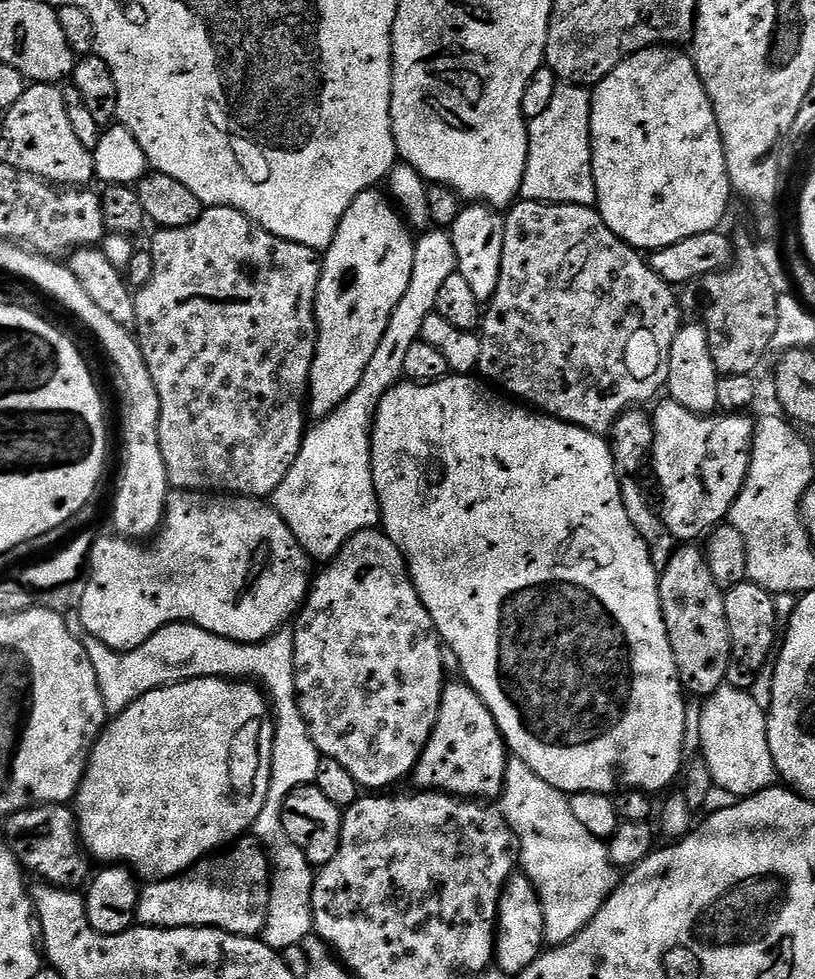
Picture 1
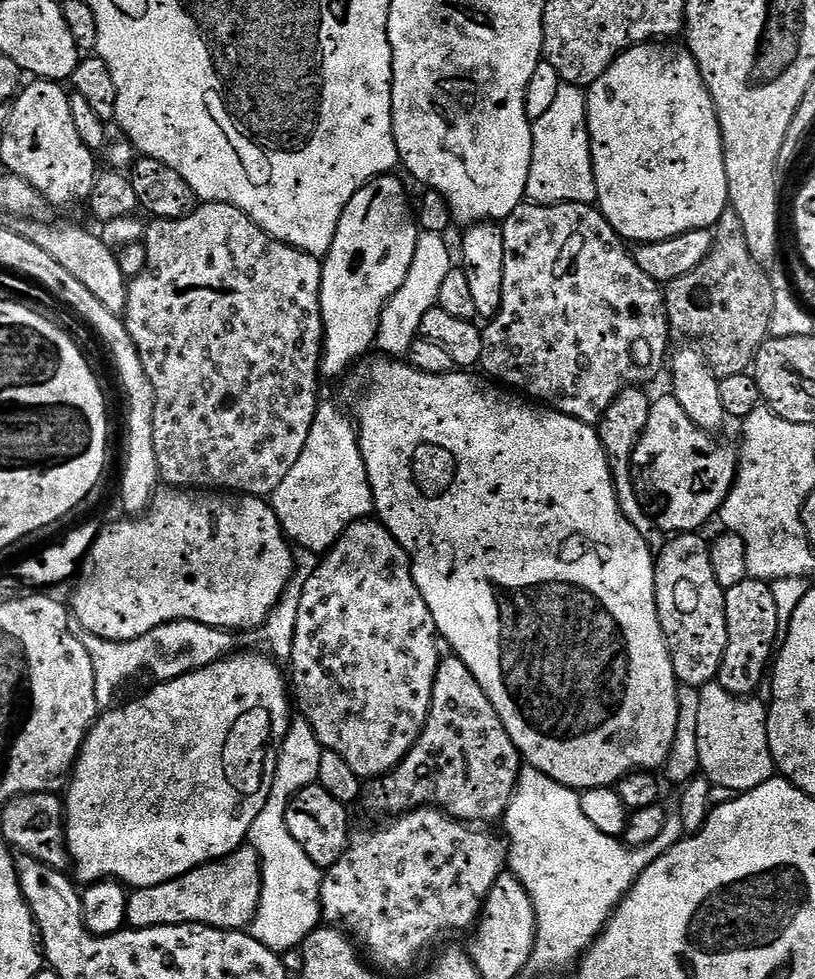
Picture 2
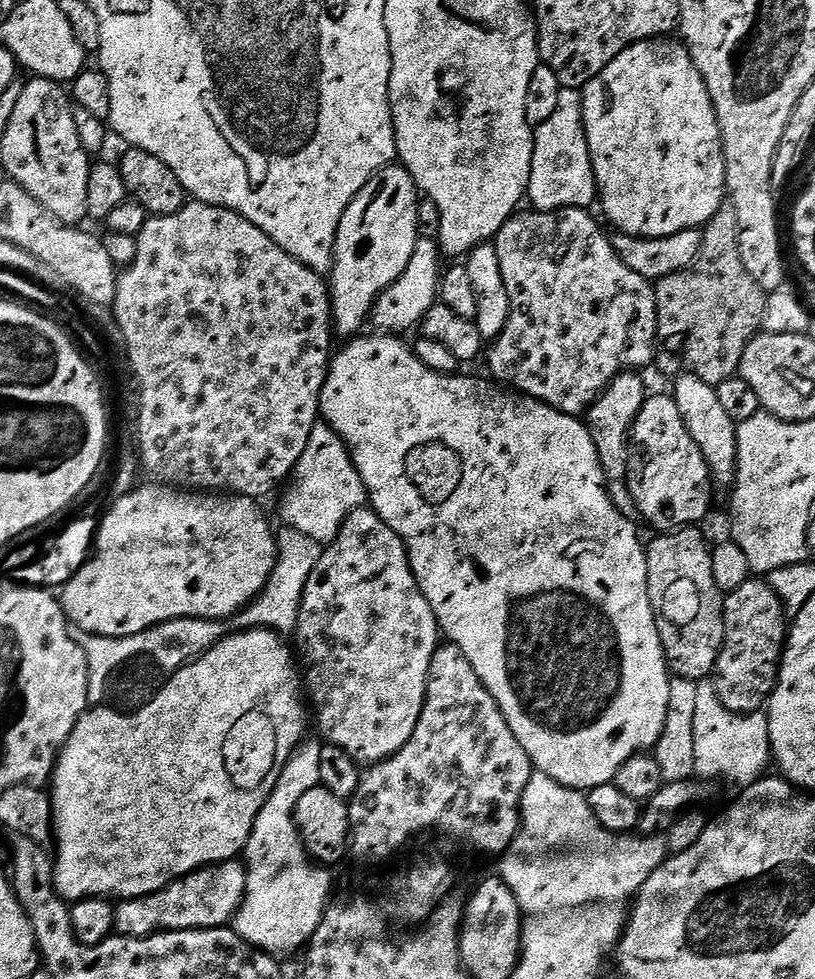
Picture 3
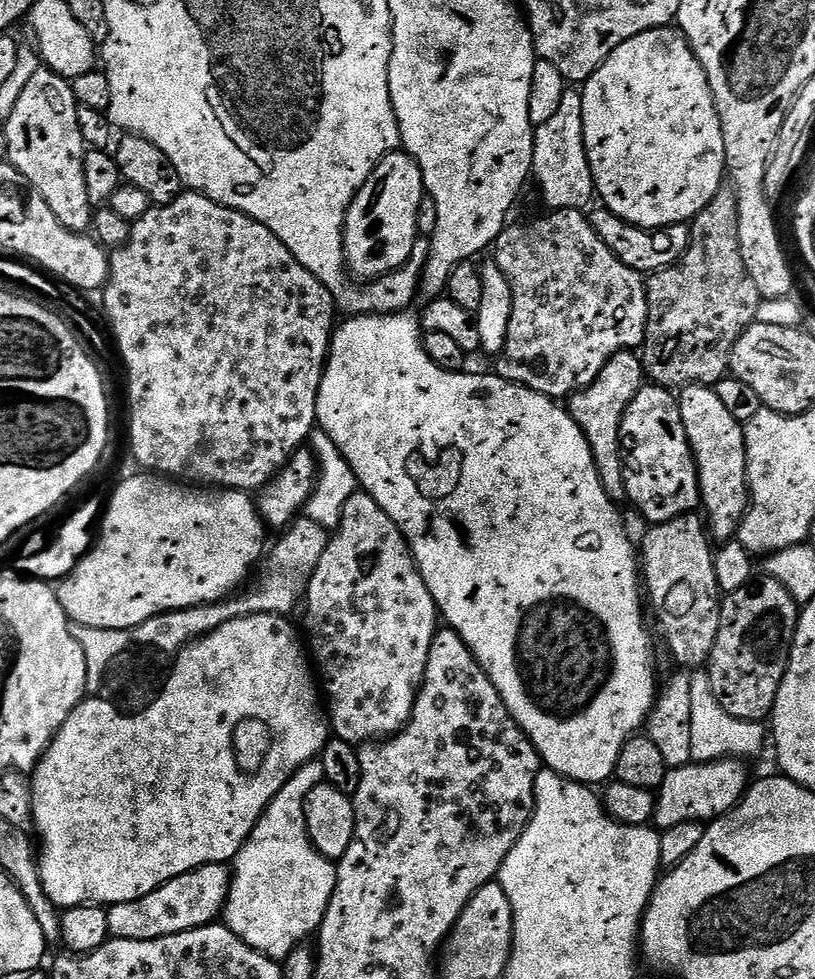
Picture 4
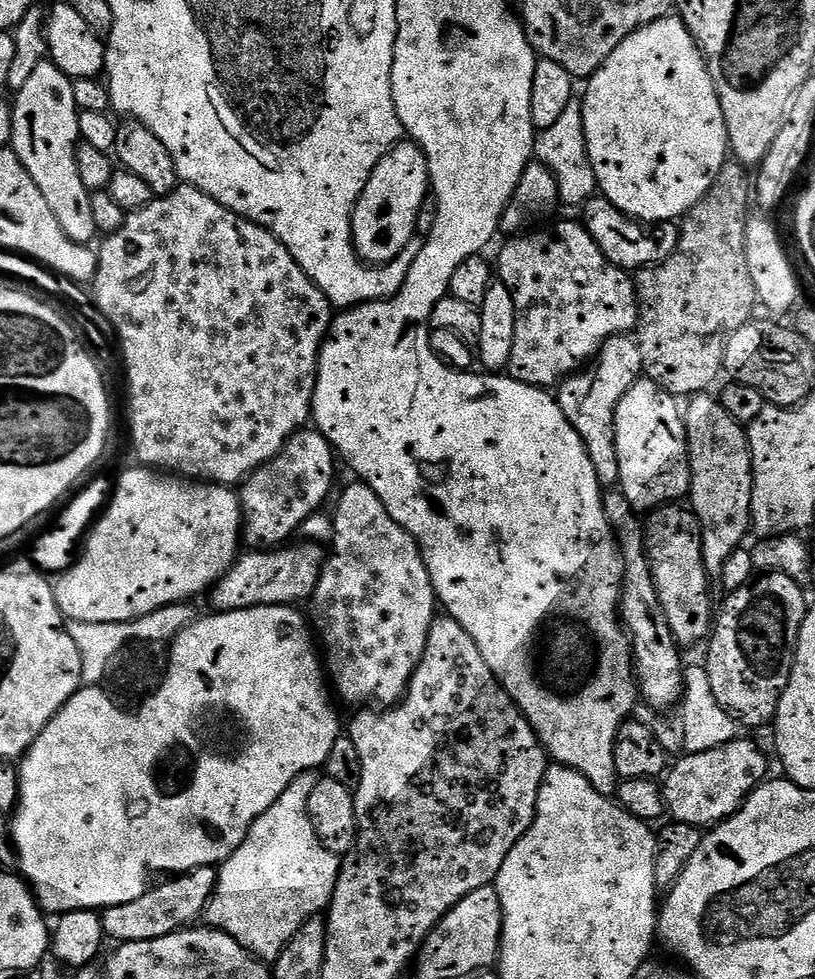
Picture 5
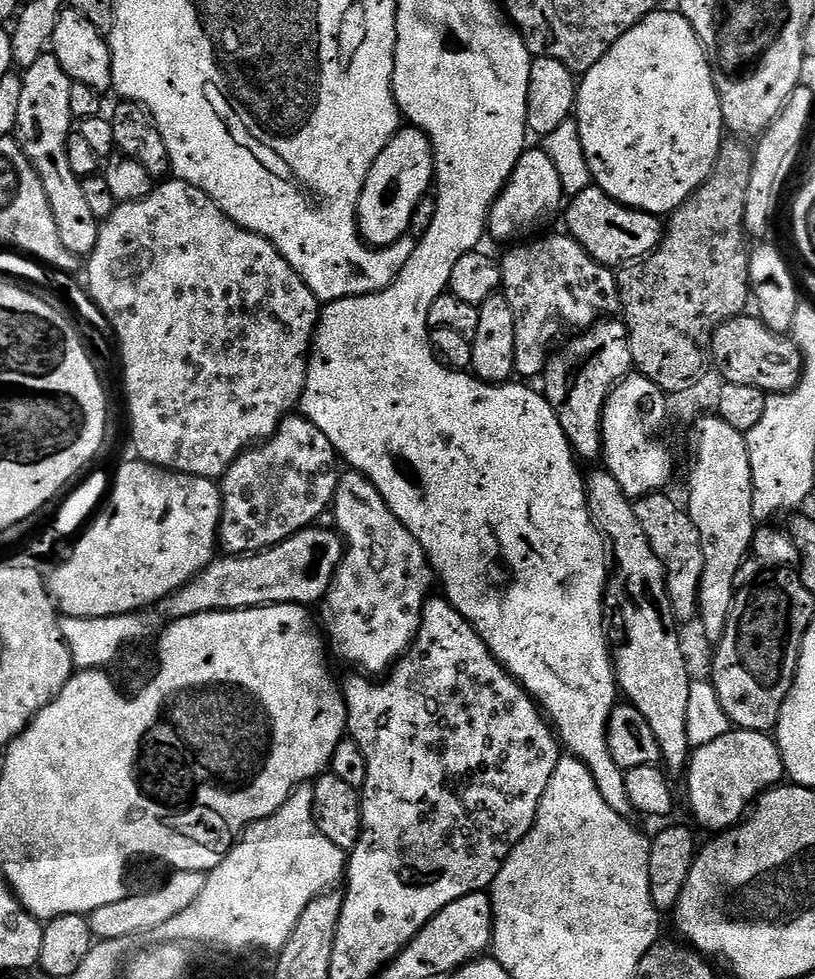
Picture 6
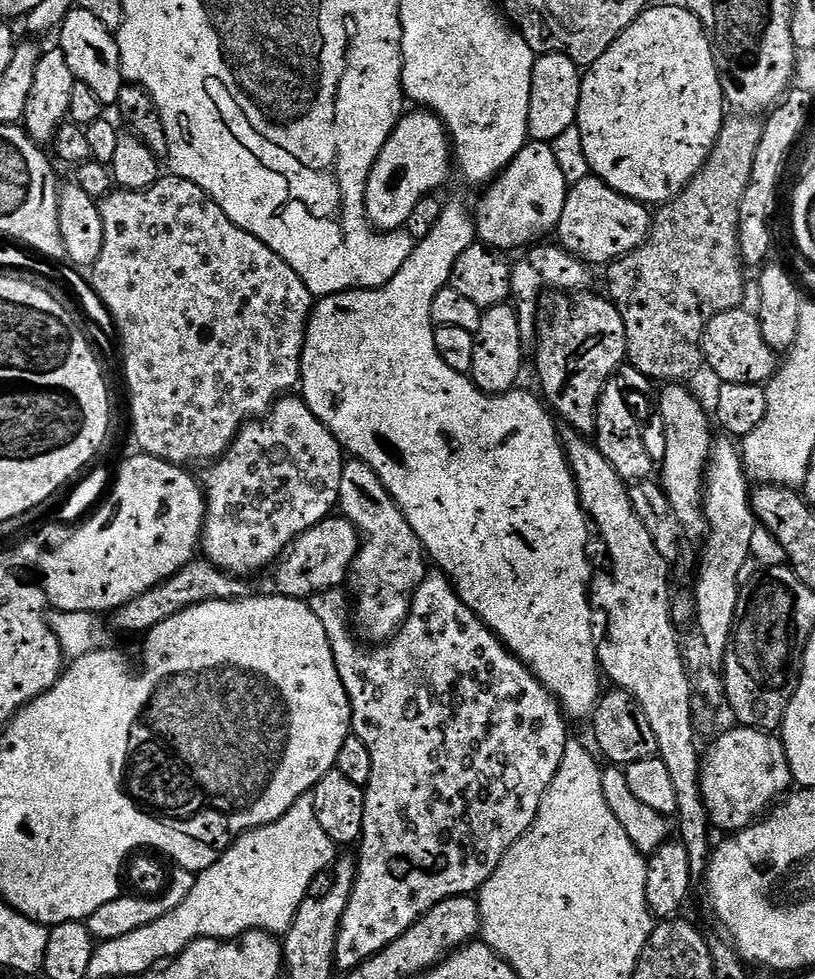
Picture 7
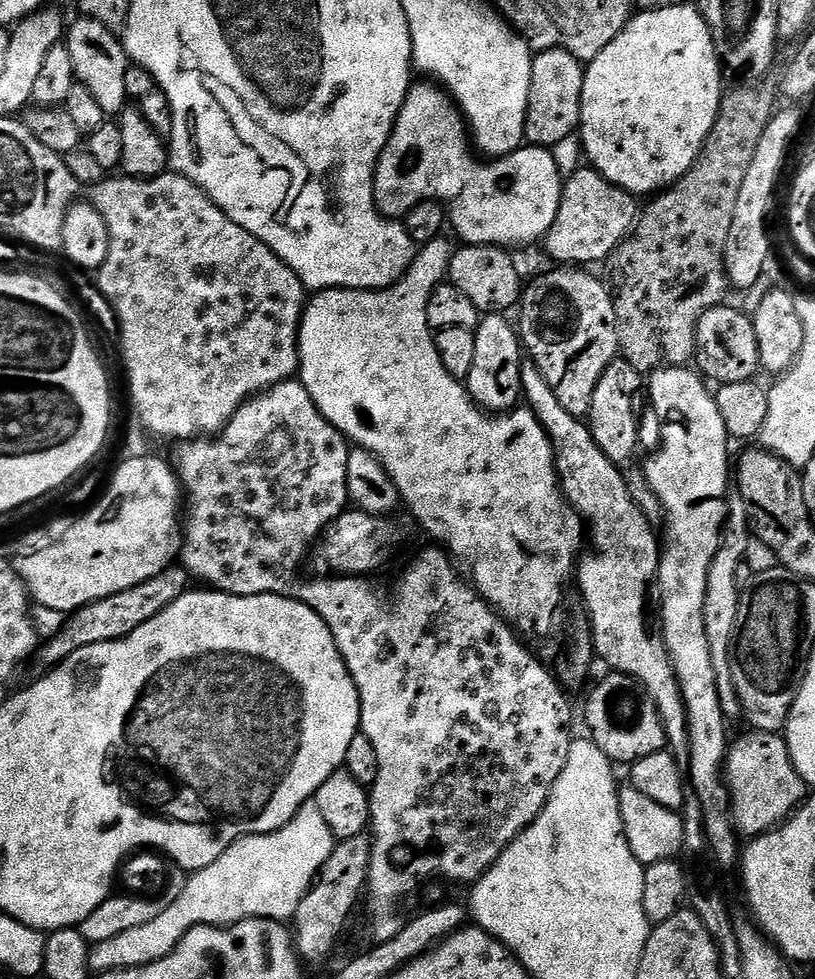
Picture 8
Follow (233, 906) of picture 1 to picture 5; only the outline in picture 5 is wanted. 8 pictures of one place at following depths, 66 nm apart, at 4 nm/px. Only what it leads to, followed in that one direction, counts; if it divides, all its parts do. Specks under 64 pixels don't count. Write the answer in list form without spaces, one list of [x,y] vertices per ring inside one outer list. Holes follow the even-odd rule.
[[[215,867],[196,868],[175,878],[168,878],[165,884],[149,887],[142,898],[134,898],[134,902],[122,902],[118,906],[103,909],[100,921],[104,927],[104,935],[109,941],[116,940],[120,944],[130,942],[146,942],[154,938],[162,938],[171,932],[181,931],[205,915],[212,895],[216,893]]]

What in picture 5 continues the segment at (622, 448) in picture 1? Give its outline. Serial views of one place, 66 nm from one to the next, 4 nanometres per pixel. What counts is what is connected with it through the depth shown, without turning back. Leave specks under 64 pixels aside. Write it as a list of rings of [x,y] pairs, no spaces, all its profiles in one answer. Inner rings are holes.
[[[631,335],[612,336],[596,353],[594,359],[583,370],[577,370],[564,377],[555,389],[554,395],[566,422],[578,430],[578,438],[590,454],[590,463],[598,474],[601,485],[616,486],[620,483],[618,474],[618,450],[614,446],[614,414],[622,394],[644,376],[642,350]]]

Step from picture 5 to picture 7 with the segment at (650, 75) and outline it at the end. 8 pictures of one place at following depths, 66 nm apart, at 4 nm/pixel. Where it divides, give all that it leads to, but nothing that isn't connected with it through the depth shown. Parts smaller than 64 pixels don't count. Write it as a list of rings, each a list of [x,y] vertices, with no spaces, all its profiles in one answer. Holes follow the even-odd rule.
[[[660,4],[657,8],[645,8],[644,13],[616,39],[614,46],[610,46],[610,50],[606,50],[606,54],[602,54],[602,58],[598,58],[598,62],[591,64],[583,73],[575,128],[582,134],[582,146],[586,150],[591,175],[605,180],[610,187],[621,192],[623,196],[629,196],[631,200],[638,200],[645,206],[659,206],[673,200],[696,177],[698,170],[704,168],[725,119],[726,101],[720,85],[720,71],[712,53],[712,43],[702,22],[687,6],[680,5],[679,8],[676,4]]]

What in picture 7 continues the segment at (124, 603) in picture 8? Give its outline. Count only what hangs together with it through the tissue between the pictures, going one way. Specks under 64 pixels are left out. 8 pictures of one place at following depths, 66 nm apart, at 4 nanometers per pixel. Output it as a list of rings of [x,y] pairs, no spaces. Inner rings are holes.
[[[197,558],[191,564],[186,565],[178,574],[163,580],[158,586],[146,590],[146,594],[136,596],[130,602],[126,602],[121,608],[111,613],[110,624],[120,632],[140,632],[146,634],[154,626],[166,622],[166,618],[174,618],[182,610],[190,606],[198,606],[202,602],[211,600],[239,600],[249,595],[249,581],[233,576],[231,572],[223,572],[218,566],[214,566],[209,560]]]

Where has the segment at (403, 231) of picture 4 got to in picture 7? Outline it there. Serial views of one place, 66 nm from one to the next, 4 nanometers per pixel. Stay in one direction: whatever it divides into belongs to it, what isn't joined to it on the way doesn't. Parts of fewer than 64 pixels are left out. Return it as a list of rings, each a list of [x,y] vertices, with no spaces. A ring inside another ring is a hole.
[[[412,110],[401,115],[396,122],[396,128],[390,134],[386,146],[382,146],[382,154],[374,162],[370,170],[370,178],[366,182],[366,210],[368,221],[373,229],[382,232],[394,232],[403,229],[407,225],[410,213],[414,206],[422,202],[424,196],[433,195],[448,180],[448,171],[453,171],[454,157],[452,146],[448,139],[448,132],[444,128],[444,121],[439,120],[433,112],[427,110]]]

